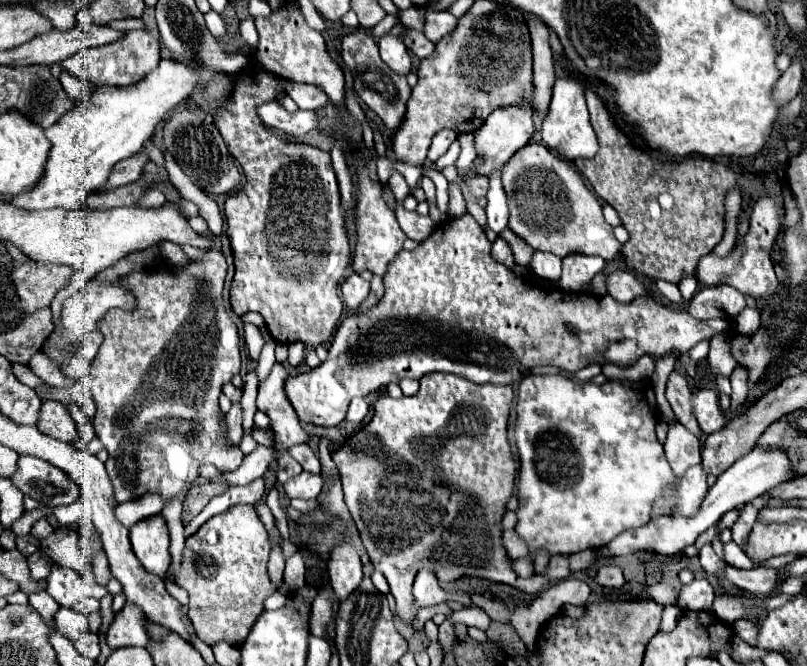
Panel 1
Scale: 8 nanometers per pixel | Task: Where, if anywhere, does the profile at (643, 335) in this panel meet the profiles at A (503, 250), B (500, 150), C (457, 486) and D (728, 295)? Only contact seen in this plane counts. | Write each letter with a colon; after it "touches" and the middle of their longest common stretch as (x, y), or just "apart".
A: touches (495, 259)
B: apart
C: touches (465, 378)
D: touches (707, 319)

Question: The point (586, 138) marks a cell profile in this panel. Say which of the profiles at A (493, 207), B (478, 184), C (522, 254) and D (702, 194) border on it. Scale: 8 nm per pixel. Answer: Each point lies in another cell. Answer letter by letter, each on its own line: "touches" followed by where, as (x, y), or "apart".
A: apart
B: apart
C: apart
D: touches (593, 131)

